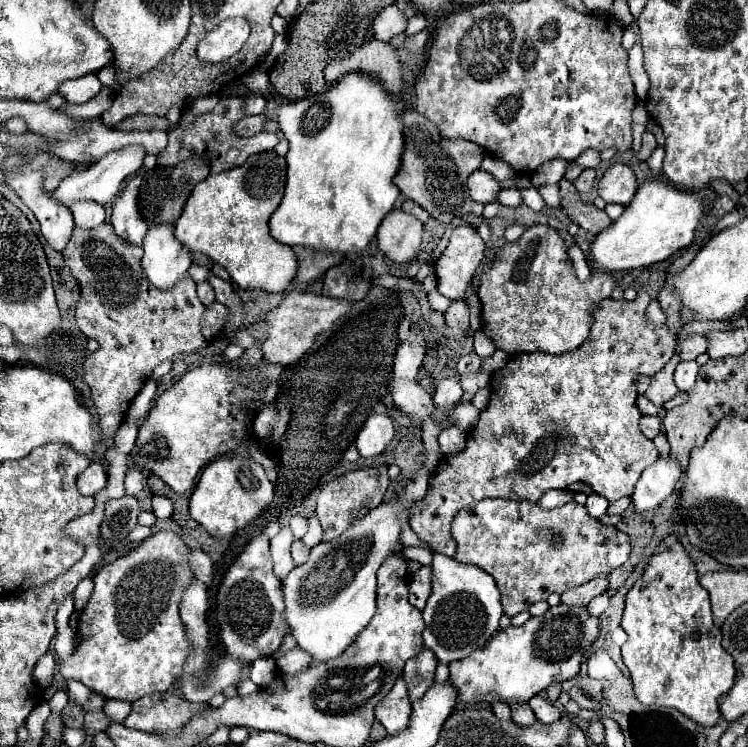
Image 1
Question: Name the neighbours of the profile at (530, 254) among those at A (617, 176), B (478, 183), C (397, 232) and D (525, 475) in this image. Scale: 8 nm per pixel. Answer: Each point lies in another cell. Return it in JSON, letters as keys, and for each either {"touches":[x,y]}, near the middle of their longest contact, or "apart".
{"A":"apart","B":"apart","C":"apart","D":{"touches":[572,349]}}

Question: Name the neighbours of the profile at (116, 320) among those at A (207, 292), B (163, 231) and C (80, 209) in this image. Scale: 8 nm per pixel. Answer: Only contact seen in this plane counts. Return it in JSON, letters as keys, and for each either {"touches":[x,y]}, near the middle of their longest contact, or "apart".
{"A":{"touches":[198,297]},"B":{"touches":[149,280]},"C":{"touches":[89,228]}}

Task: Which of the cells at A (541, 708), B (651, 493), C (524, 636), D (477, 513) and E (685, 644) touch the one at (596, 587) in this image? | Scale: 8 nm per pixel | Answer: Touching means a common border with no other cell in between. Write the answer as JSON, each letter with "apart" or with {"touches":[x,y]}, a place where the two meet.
{"A":"apart","B":"apart","C":{"touches":[573,604]},"D":{"touches":[584,583]},"E":"apart"}

